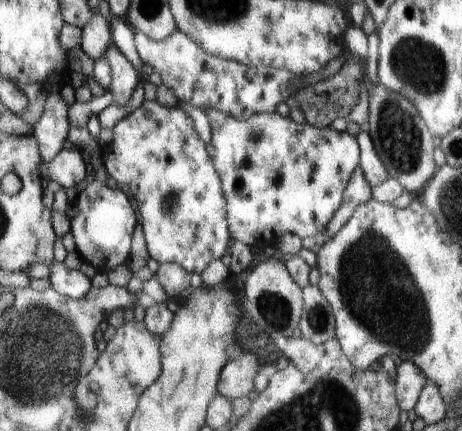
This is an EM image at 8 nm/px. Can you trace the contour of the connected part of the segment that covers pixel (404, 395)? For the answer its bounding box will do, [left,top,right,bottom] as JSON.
[396,361,426,412]

